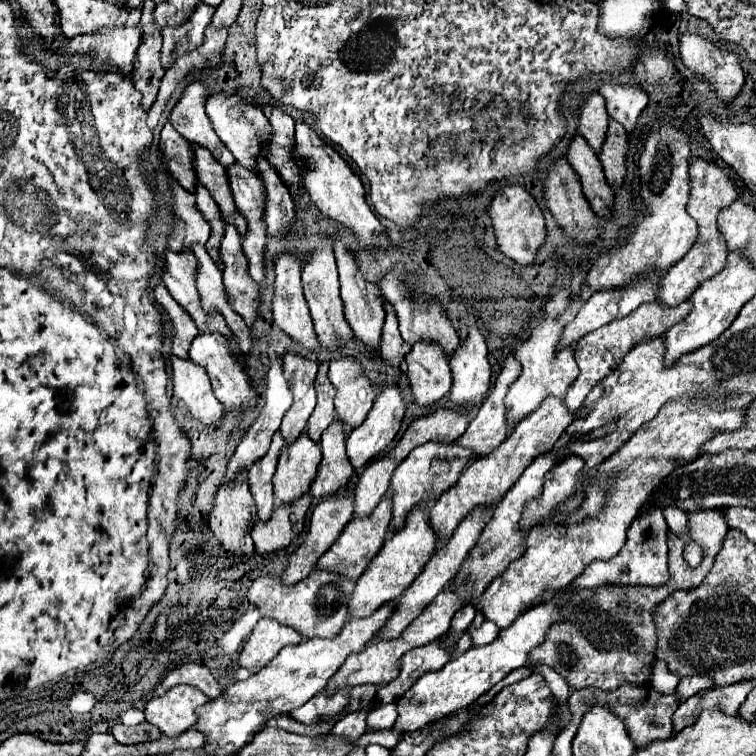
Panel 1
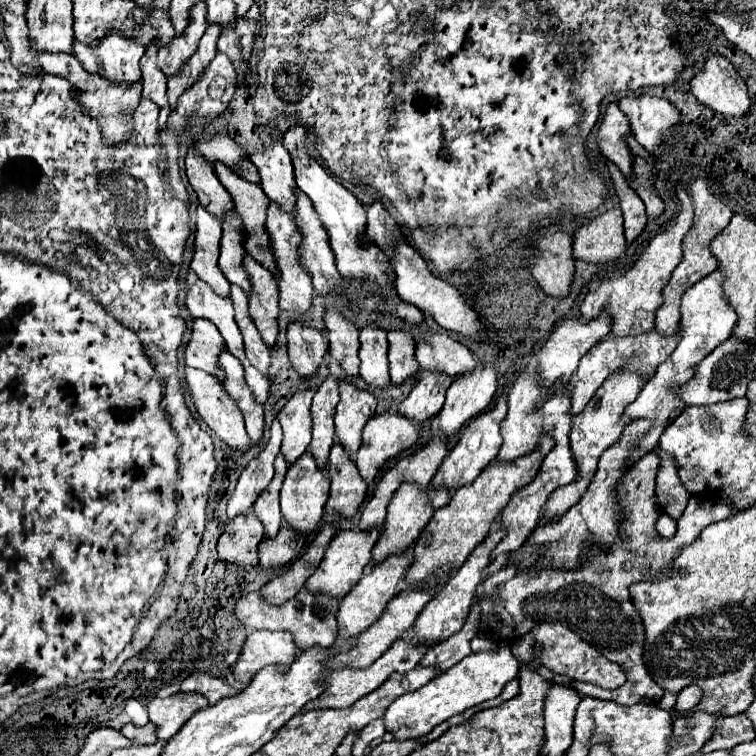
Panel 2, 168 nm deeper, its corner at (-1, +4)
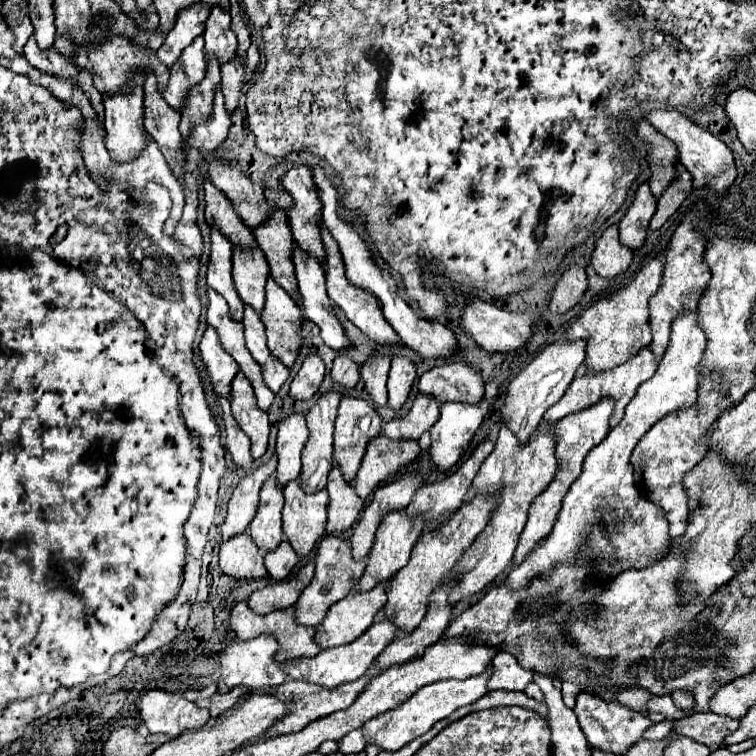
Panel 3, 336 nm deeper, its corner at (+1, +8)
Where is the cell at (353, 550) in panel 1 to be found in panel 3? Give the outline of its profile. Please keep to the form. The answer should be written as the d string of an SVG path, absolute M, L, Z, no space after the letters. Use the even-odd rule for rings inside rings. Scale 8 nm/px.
M323 536L323 540L319 542L317 548L317 558L315 558L315 576L311 580L311 584L303 590L303 594L299 596L295 608L297 608L297 622L305 624L305 626L319 626L329 608L339 602L341 598L345 598L347 594L351 594L353 590L357 590L359 586L359 578L365 570L367 558L365 560L355 560L351 556L351 544L349 540L341 538L341 536Z

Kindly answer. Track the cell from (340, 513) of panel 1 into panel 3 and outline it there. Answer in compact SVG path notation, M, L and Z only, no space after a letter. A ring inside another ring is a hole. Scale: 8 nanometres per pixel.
M311 558L295 576L279 582L271 582L265 588L253 592L249 596L249 608L257 614L269 614L279 608L293 606L303 592L303 588L311 582L313 578L313 568L315 568L315 558Z

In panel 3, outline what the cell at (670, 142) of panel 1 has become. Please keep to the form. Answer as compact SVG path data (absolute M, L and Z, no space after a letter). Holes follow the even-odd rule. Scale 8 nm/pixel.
M665 254L655 256L649 260L635 280L627 284L623 290L615 290L605 300L591 304L581 318L577 318L567 338L585 338L587 340L587 368L589 370L609 370L615 368L621 362L627 362L629 356L633 356L637 350L647 346L651 342L651 330L649 330L649 298L659 290L661 276L665 266Z

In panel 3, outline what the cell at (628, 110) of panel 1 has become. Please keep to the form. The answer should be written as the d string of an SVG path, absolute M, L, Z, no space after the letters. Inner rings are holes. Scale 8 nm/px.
M661 108L649 110L645 114L645 118L651 122L651 126L655 130L659 130L665 138L669 138L675 144L677 160L679 160L679 164L683 164L687 168L687 172L691 172L693 186L703 186L709 182L709 186L719 194L723 194L729 188L729 184L737 176L737 170L735 170L731 150L719 138L715 138L711 132L699 128L693 120L689 120L685 114L681 114L677 110L661 110Z

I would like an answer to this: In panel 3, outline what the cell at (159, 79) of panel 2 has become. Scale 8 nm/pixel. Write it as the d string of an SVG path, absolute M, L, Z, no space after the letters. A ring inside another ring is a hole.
M147 72L145 76L145 120L143 126L149 132L149 136L155 140L155 144L159 146L161 154L167 158L167 164L171 166L173 174L177 178L183 176L183 170L179 164L181 156L181 144L183 138L177 130L179 126L179 112L171 106L167 106L167 102L163 100L163 96L157 90L157 78L153 72Z

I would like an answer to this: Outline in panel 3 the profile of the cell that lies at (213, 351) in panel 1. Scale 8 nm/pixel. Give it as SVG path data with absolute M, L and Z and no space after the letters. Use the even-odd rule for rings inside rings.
M241 370L231 382L229 400L231 400L233 418L237 420L241 430L251 438L251 456L253 458L263 456L267 450L267 438L269 438L267 412L257 408L253 388Z

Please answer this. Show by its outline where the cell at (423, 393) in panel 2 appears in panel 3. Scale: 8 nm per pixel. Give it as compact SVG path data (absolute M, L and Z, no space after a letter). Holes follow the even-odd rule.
M417 394L407 416L393 418L385 424L383 434L389 438L421 438L439 418L439 402L431 394Z

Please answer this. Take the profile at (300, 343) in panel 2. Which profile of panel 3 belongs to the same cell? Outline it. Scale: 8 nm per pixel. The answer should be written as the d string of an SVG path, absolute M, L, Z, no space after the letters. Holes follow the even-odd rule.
M309 352L307 358L303 360L303 364L301 364L297 376L291 382L291 392L289 394L295 400L311 398L317 392L323 376L325 376L323 360L317 356L317 352Z

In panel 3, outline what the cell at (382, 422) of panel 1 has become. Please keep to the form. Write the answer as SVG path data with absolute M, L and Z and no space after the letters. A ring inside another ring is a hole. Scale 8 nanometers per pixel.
M385 436L371 438L367 442L367 452L363 456L359 474L355 478L357 494L367 500L367 496L389 476L397 474L403 464L413 462L421 448L417 440L391 440Z

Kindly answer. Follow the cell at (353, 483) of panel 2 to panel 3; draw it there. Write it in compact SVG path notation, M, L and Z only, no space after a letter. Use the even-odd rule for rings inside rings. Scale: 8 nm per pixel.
M335 464L333 470L329 472L327 492L329 492L329 508L325 530L327 534L345 532L359 518L359 512L363 510L365 502L355 494L355 488L343 478L339 464Z

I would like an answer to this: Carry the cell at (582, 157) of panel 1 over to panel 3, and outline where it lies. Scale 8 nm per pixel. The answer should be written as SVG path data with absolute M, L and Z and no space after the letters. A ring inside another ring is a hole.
M639 184L639 188L635 190L635 198L633 204L629 206L627 214L621 218L619 222L619 234L621 234L621 242L629 248L641 248L647 236L647 228L649 228L649 220L655 214L657 202L649 190L647 184Z

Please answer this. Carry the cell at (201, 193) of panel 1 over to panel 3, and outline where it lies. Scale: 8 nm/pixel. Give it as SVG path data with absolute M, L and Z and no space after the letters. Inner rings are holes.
M233 246L233 282L239 298L253 306L257 312L263 310L265 304L265 282L269 276L267 260L259 246L239 248Z

